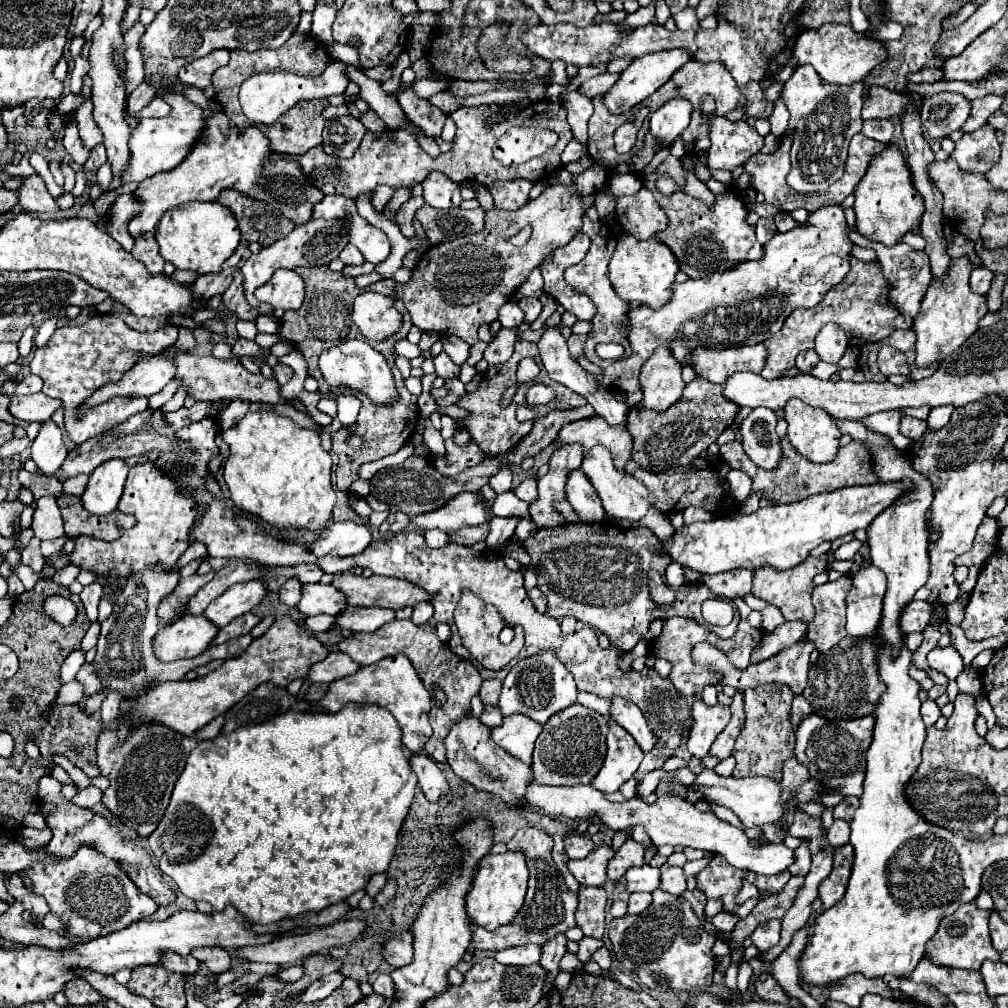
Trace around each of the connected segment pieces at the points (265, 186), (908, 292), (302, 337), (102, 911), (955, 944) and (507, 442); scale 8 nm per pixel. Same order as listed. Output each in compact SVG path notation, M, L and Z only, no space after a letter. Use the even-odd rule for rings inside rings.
M226 113L210 115L206 119L204 139L194 145L192 153L178 167L164 171L164 175L144 179L138 185L136 195L140 197L144 209L130 221L130 233L136 237L142 231L156 231L156 225L166 211L192 201L216 201L224 189L234 189L242 195L264 201L280 209L282 215L296 225L306 223L312 217L312 203L324 199L324 193L316 189L316 185L308 183L308 177L300 171L298 161L286 161L282 157L274 157L270 161L272 153L276 151L258 127L252 125L248 129L238 129Z
M852 233L850 239L860 245L860 247L872 247L878 255L878 261L882 263L884 267L884 277L888 279L890 283L890 303L902 311L906 317L916 317L916 311L920 309L920 301L928 289L928 283L932 281L932 271L930 271L930 261L928 261L928 255L924 251L916 251L914 247L910 245L904 245L904 243L896 243L892 247L886 247L886 245L880 245L880 243L874 243L866 237L862 237L860 233Z
M326 265L306 267L306 269L302 267L296 271L306 283L306 295L304 295L304 303L298 311L292 311L290 315L282 317L280 335L286 341L294 343L294 347L304 355L304 359L308 363L308 375L320 383L322 391L326 391L326 383L318 368L318 357L324 349L334 347L336 343L342 343L344 339L364 339L360 335L360 329L352 323L352 303L362 289L356 287L352 277L344 277L338 271L330 271Z
M82 847L72 859L48 857L46 863L36 863L20 875L32 879L32 891L48 901L50 911L64 921L68 937L72 939L96 939L108 935L130 923L148 919L158 909L158 905L148 895L140 893L112 859L104 859L104 855L98 855L90 847Z
M974 903L958 907L952 915L940 921L936 935L926 943L926 957L940 967L956 967L956 969L974 969L978 971L986 959L1000 961L1000 953L992 947L988 933L988 917L990 911L978 909Z
M518 339L518 341L516 341L516 349L514 349L514 355L504 363L504 371L498 371L498 375L494 375L494 377L488 377L488 375L486 375L486 377L482 379L480 389L478 389L476 393L464 395L464 397L456 403L458 407L470 411L470 417L468 417L462 425L464 425L464 427L468 429L468 433L476 439L478 447L480 447L484 453L488 453L488 455L498 455L498 453L510 451L510 449L516 445L516 441L520 441L520 439L522 439L524 435L528 435L530 429L532 429L532 421L518 423L518 419L516 419L516 407L518 407L518 405L526 405L524 395L526 395L526 389L530 387L530 383L516 383L516 365L518 365L518 361L524 359L524 357L532 357L532 359L540 365L540 355L538 355L536 343ZM510 385L518 385L518 393L516 393L514 403L512 403L508 409L502 409L502 407L500 407L500 397L502 397L502 393L504 393Z

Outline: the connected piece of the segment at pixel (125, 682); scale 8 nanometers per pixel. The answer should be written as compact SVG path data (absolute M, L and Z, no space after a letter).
M176 569L168 571L140 571L132 575L132 579L126 581L122 593L118 595L118 601L114 603L112 615L102 621L102 631L98 639L98 653L96 653L96 669L102 669L102 683L106 685L104 693L110 689L118 689L124 699L128 699L134 691L146 691L150 685L158 685L162 681L180 681L190 669L196 669L204 663L210 663L212 659L230 659L240 655L250 643L252 635L232 639L222 645L212 645L204 655L198 655L194 659L184 659L184 661L174 661L174 663L162 663L154 657L152 651L152 641L154 635L160 629L160 619L156 615L156 609L166 593L170 593L180 581L180 573Z

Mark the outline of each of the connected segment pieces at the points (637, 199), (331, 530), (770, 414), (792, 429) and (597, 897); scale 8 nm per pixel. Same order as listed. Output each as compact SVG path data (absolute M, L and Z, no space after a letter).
M646 187L632 197L616 199L616 219L620 227L626 233L636 235L636 239L650 239L668 225L664 209Z
M354 521L332 523L320 533L318 541L312 543L312 553L316 557L358 555L372 543L372 539L374 539L372 529L364 523L354 523Z
M756 407L740 425L746 455L760 469L766 471L776 469L782 459L780 437L776 435L774 427L776 427L776 413L764 407Z
M790 399L784 407L784 419L788 421L788 439L800 455L812 463L828 463L836 457L842 431L824 409Z
M580 887L578 901L580 903L576 909L576 925L584 931L584 935L602 939L606 931L606 891L602 887Z

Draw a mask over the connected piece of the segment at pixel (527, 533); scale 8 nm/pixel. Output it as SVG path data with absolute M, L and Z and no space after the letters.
M522 517L520 521L518 521L515 534L519 538L525 539L535 535L538 530L539 528L531 519L529 520L528 518Z

